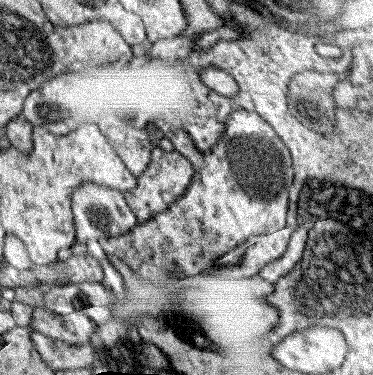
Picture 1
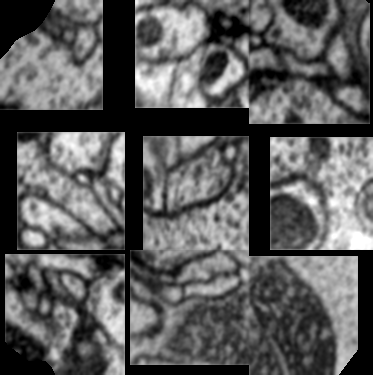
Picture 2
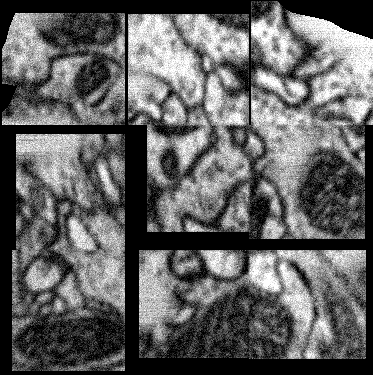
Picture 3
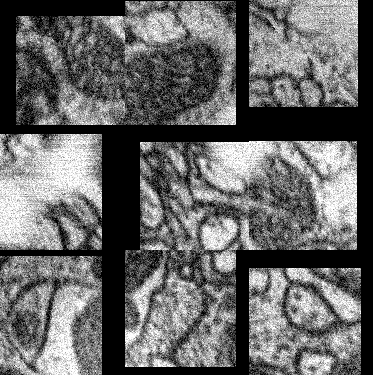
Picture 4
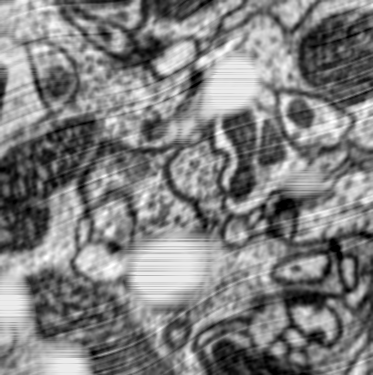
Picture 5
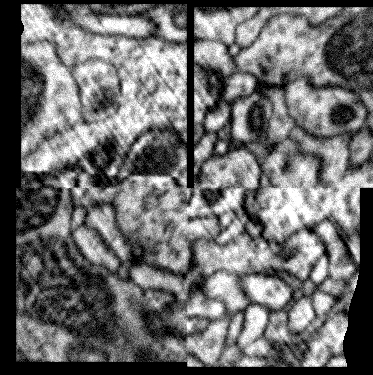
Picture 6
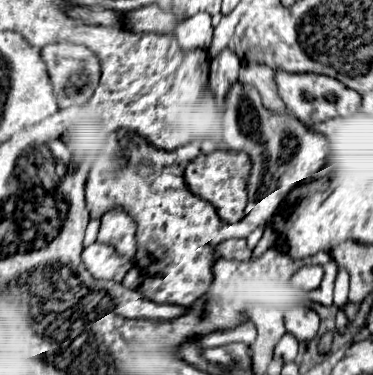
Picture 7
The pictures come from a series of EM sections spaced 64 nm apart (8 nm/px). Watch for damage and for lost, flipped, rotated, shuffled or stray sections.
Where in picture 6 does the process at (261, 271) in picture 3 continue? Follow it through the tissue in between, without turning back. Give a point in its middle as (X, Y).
(93, 251)

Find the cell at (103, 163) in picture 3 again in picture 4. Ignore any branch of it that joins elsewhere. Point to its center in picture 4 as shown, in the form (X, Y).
(75, 234)

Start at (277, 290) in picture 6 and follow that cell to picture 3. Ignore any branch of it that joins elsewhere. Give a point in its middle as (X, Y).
(42, 276)

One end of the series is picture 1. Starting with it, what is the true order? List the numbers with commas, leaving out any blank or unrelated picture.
1, 2, 6, 7, 5, 4, 3

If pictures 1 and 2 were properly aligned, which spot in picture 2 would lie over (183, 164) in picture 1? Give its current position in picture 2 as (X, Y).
(226, 180)

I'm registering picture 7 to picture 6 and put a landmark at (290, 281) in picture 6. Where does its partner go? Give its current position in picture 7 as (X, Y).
(314, 304)

